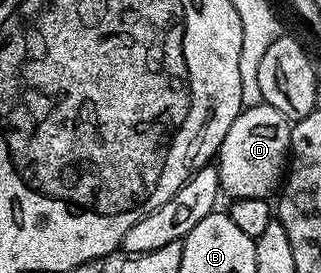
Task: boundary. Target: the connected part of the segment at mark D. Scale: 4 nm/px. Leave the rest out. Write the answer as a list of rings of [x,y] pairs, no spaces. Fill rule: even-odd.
[[[260,103],[246,107],[231,122],[231,130],[223,138],[215,157],[222,193],[233,200],[259,198],[264,200],[278,191],[283,180],[283,169],[290,159],[289,130],[291,121],[275,106]]]

